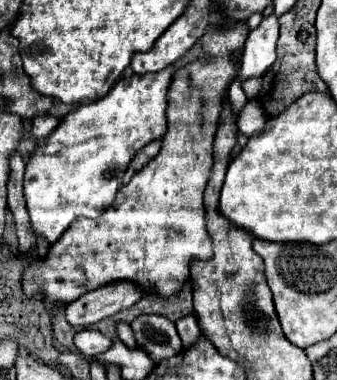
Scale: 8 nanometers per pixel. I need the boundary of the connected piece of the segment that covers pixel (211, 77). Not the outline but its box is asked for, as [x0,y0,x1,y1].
[22,22,248,302]

